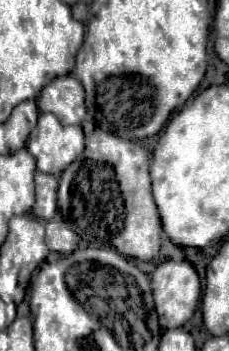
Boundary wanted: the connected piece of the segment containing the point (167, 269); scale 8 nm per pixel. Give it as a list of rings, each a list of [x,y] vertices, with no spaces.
[[[167,260],[159,264],[157,270],[151,274],[151,288],[153,288],[155,310],[159,314],[159,324],[163,328],[179,328],[187,320],[191,320],[191,316],[197,310],[199,298],[201,298],[201,282],[199,282],[195,268],[187,260],[183,262]]]

